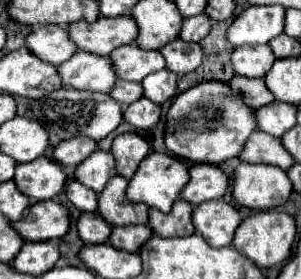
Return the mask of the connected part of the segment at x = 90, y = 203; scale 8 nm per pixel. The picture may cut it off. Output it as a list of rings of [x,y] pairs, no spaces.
[[[71,180],[71,182],[67,184],[67,188],[65,188],[65,194],[67,194],[67,198],[69,198],[79,210],[83,210],[83,212],[93,212],[93,210],[97,210],[97,192],[91,190],[91,188],[87,188],[87,186],[83,186],[81,182]]]

